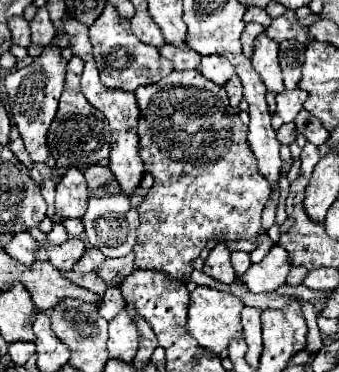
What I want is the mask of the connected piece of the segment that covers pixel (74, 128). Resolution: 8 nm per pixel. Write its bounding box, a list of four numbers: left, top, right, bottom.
[47,56,109,168]

